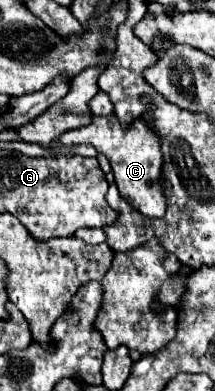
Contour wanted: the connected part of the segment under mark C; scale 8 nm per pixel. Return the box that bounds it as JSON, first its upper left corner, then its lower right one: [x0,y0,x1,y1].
[45,115,167,217]

